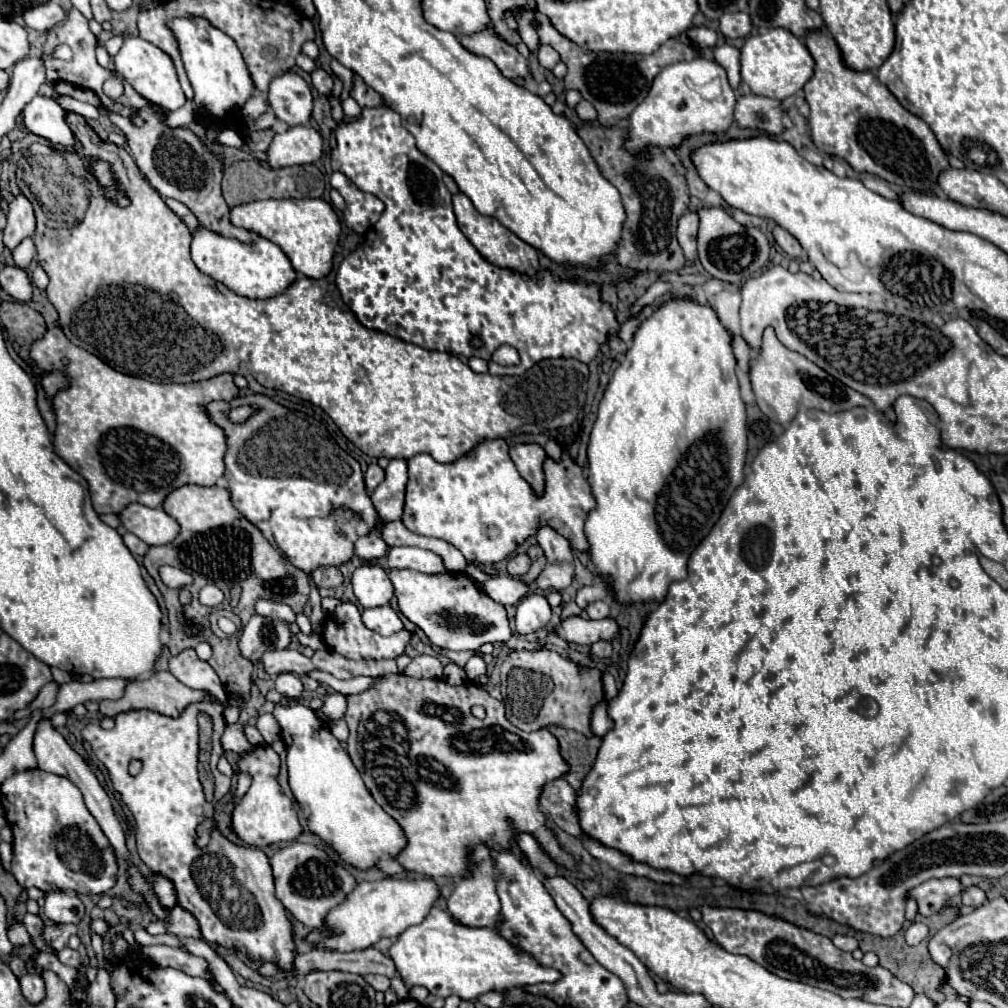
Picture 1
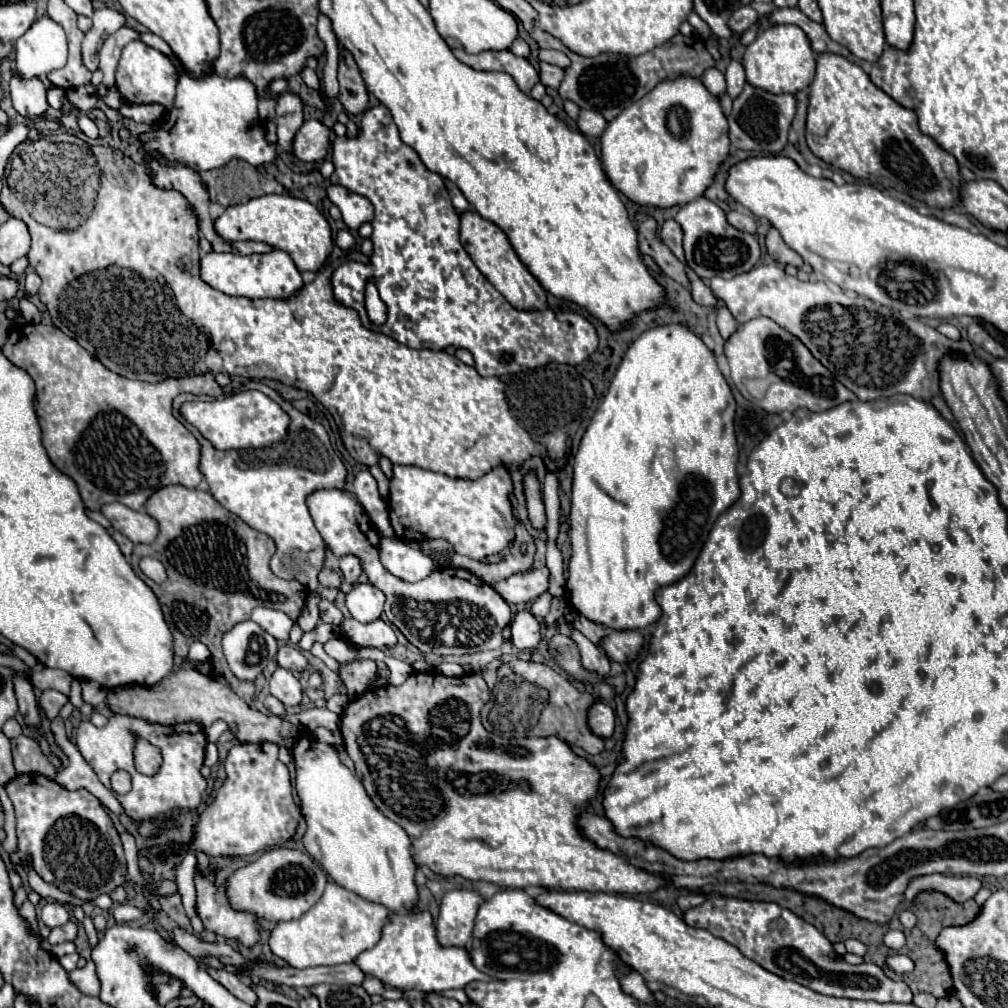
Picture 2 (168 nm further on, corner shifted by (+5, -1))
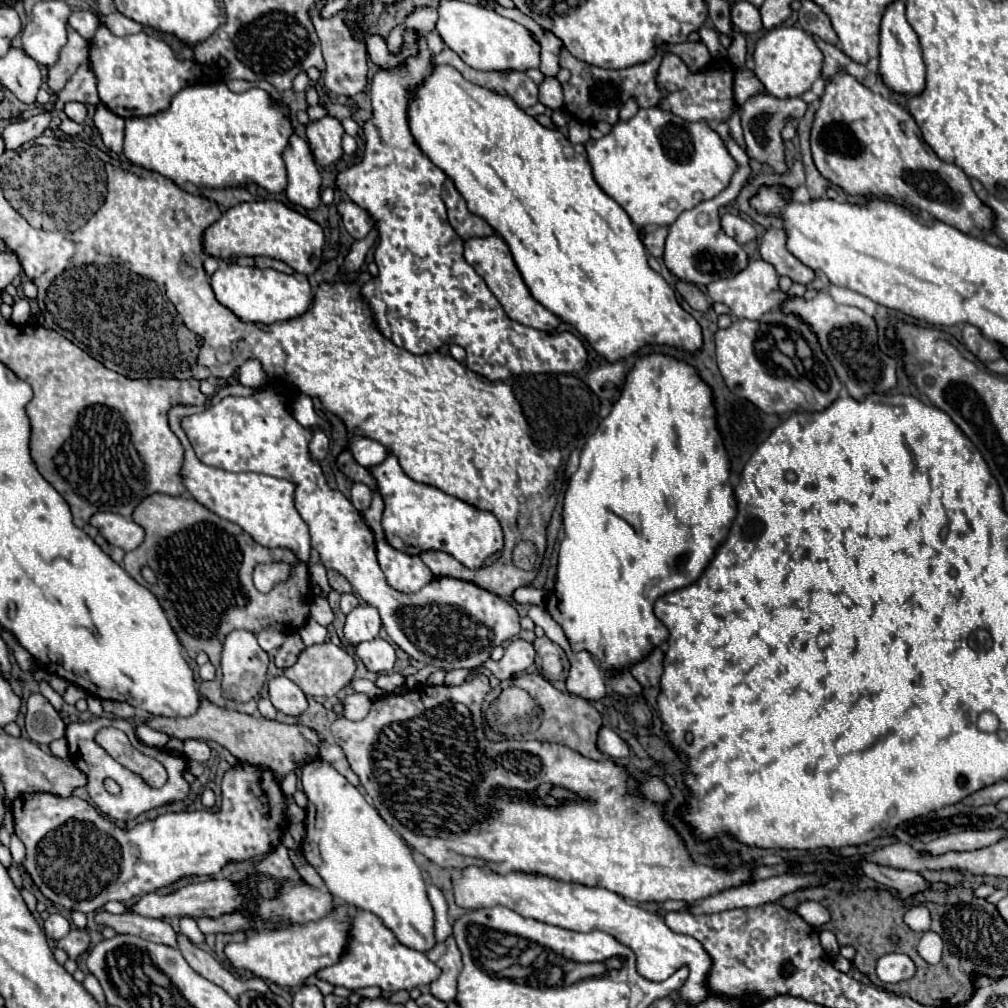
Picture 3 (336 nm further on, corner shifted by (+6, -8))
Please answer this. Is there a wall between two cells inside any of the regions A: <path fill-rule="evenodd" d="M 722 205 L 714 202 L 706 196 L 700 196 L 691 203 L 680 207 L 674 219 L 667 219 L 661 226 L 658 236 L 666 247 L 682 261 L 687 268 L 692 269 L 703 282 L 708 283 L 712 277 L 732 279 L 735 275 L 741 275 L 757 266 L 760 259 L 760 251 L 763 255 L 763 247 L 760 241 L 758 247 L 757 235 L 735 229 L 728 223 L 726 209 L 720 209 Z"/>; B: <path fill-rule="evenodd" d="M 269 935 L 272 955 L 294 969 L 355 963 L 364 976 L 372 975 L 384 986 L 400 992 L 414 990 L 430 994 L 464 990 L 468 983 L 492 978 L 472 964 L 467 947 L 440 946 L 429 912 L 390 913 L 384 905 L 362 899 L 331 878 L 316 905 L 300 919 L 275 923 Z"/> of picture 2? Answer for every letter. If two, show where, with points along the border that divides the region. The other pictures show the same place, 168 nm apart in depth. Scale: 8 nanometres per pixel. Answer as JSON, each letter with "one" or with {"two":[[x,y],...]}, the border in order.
{"A":{"two":[[674,218],[681,229],[681,244],[686,264]]},"B":{"two":[[389,912],[387,920],[381,927],[378,940],[370,948],[366,948],[354,962]]}}

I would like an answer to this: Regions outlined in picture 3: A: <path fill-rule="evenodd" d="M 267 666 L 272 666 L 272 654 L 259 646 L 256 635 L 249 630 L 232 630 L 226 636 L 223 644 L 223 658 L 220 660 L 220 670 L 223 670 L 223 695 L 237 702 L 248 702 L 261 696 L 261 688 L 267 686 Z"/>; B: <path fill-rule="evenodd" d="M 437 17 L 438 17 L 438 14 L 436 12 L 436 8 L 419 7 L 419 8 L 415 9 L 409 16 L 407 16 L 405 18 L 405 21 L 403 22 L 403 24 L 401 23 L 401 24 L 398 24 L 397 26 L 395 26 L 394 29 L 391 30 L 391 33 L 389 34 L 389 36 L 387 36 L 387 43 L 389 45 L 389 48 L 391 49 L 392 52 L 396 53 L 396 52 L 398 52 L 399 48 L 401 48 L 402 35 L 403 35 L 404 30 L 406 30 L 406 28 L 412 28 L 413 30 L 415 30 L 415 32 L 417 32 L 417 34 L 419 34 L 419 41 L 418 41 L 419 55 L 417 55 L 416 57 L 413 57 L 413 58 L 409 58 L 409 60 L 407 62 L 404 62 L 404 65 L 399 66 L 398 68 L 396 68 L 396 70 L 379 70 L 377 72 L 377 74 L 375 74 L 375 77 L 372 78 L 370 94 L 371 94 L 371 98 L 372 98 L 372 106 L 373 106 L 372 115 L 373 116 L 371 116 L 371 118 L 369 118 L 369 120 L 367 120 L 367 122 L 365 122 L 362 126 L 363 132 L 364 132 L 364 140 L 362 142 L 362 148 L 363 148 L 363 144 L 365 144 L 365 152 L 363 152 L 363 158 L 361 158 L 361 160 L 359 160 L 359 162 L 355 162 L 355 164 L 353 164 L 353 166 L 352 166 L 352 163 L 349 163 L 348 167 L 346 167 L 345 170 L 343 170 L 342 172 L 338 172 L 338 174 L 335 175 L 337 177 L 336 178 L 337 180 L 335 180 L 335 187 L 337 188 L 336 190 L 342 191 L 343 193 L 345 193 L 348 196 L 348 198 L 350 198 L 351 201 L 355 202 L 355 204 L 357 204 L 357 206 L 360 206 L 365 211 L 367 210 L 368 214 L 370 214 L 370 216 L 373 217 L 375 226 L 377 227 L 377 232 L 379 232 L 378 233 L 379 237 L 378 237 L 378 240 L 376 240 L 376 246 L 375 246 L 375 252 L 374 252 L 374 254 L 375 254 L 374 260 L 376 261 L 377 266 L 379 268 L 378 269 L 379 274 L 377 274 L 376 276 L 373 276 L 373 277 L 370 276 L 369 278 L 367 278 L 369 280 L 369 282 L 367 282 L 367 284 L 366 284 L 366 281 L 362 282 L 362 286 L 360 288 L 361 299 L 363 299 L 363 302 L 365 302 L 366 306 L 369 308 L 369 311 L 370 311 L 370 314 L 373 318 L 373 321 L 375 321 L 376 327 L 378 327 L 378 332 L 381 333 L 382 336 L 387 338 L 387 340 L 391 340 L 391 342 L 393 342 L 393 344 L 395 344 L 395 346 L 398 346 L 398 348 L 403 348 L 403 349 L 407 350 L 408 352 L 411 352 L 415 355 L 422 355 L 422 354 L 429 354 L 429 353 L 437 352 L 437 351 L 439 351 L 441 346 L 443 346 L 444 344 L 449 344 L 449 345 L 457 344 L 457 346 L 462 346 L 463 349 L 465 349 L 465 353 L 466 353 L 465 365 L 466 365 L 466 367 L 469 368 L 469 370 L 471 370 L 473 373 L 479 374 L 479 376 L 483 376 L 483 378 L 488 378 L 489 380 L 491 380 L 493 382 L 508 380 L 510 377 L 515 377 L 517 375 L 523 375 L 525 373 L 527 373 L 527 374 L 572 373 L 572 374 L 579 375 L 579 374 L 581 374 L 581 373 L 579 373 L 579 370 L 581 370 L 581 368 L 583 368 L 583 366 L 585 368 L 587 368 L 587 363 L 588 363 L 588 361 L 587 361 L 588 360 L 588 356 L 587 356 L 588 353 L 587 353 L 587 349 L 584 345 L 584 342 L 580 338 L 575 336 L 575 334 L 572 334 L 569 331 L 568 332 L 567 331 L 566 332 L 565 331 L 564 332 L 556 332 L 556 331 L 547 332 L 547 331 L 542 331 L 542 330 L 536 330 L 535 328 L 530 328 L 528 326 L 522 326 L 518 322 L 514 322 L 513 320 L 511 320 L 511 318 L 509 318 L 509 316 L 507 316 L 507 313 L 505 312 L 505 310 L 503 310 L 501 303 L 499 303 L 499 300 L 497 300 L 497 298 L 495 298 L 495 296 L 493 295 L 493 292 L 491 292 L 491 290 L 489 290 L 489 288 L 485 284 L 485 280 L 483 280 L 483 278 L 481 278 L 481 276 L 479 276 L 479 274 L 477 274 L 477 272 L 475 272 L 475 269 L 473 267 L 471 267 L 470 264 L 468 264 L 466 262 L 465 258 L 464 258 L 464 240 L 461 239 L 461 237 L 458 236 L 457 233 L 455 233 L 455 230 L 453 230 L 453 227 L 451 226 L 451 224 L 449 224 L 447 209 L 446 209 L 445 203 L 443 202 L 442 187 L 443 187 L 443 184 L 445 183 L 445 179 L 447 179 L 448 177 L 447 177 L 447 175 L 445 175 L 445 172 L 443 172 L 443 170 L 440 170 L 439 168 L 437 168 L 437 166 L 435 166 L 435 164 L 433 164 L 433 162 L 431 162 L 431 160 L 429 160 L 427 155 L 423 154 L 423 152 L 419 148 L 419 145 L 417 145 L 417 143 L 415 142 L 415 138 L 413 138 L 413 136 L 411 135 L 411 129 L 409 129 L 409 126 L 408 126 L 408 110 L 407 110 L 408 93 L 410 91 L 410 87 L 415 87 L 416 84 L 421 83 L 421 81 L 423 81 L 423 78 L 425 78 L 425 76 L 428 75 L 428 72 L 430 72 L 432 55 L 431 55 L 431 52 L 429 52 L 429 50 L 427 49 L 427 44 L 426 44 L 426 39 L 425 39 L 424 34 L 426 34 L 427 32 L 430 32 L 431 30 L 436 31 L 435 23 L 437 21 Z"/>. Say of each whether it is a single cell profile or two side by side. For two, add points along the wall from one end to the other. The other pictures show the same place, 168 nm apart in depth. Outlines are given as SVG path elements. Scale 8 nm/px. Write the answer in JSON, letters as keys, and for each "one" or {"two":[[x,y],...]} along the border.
{"A":"one","B":"one"}

